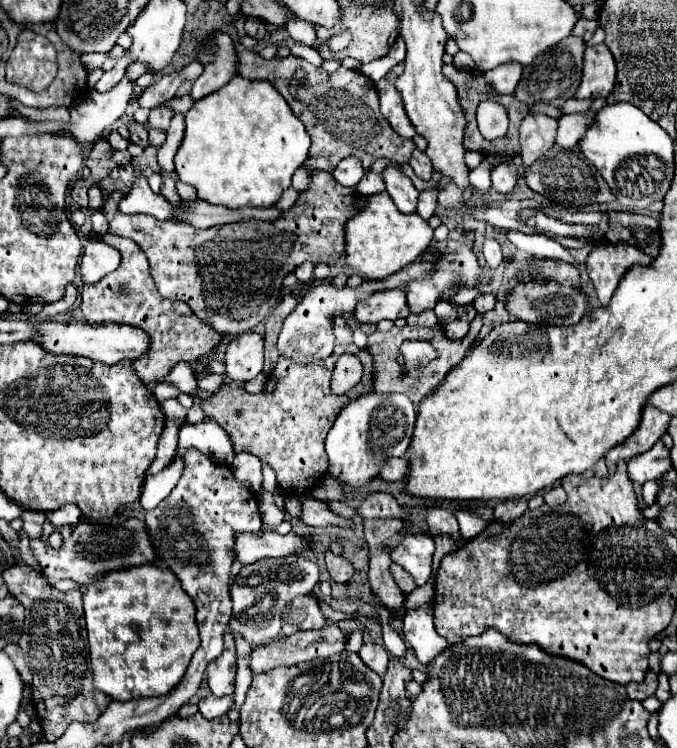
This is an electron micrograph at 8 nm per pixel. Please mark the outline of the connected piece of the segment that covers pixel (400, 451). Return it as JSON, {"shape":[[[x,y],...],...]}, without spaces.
{"shape":[[[365,394],[345,406],[337,416],[333,428],[325,440],[325,452],[329,460],[329,476],[339,480],[347,488],[367,486],[379,476],[385,460],[403,456],[409,450],[415,428],[415,408],[403,394]]]}

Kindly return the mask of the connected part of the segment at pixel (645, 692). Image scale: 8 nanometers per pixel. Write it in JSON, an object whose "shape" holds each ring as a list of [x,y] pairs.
{"shape":[[[647,672],[647,676],[645,676],[645,680],[643,682],[633,682],[633,684],[627,684],[627,694],[629,694],[629,698],[633,698],[633,700],[645,700],[645,698],[649,698],[649,696],[653,696],[655,694],[655,690],[657,690],[657,674],[655,672]]]}

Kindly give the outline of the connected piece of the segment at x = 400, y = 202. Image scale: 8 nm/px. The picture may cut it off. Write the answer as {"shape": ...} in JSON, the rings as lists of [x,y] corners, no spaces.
{"shape":[[[387,168],[383,172],[383,180],[385,180],[387,192],[393,198],[399,212],[413,214],[417,210],[417,200],[419,200],[419,192],[413,186],[413,182],[397,168]]]}

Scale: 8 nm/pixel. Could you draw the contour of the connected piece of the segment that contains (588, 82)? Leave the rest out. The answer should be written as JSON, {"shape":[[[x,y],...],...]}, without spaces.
{"shape":[[[605,44],[585,50],[585,64],[577,98],[605,98],[615,86],[615,60]]]}

